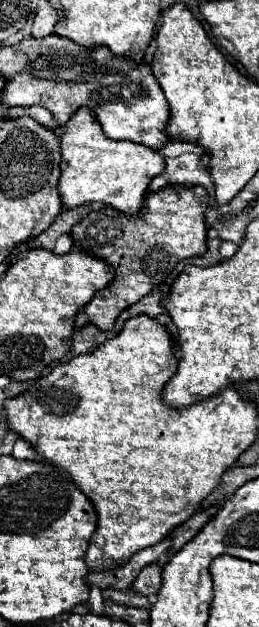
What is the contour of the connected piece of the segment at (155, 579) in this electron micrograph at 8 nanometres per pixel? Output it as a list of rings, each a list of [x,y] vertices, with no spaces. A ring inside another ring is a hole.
[[[157,563],[147,565],[147,567],[141,571],[141,575],[133,581],[133,587],[131,587],[131,589],[133,589],[135,593],[139,593],[139,595],[145,595],[145,597],[157,593],[159,587],[161,587],[161,583],[159,583],[159,571],[161,571],[161,567],[159,567]]]

